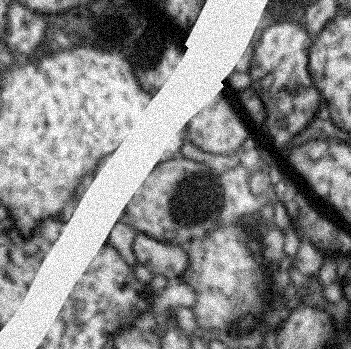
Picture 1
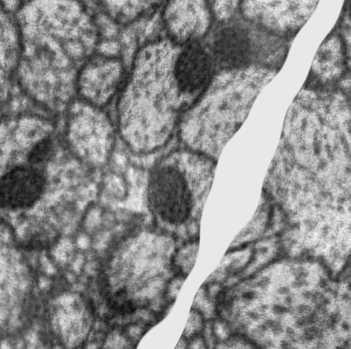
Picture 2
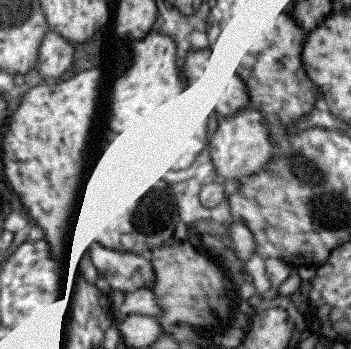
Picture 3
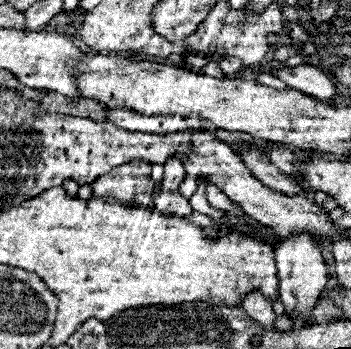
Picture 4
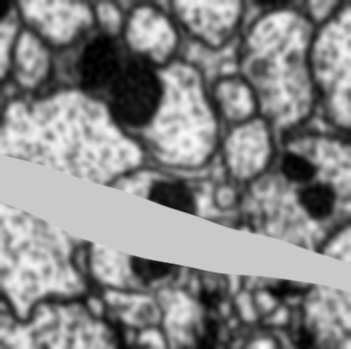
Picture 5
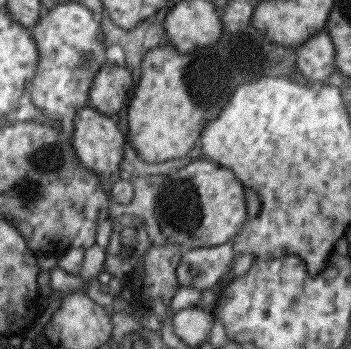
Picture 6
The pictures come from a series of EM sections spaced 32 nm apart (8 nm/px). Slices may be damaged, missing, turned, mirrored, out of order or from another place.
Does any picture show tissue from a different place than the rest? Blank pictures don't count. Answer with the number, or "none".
4

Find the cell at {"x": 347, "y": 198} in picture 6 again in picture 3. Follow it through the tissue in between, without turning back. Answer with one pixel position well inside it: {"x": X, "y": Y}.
{"x": 72, "y": 136}

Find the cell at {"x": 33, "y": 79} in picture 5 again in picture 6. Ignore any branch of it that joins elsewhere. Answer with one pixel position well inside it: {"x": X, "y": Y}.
{"x": 314, "y": 59}

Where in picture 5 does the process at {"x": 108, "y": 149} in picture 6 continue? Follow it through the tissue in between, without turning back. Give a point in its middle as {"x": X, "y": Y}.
{"x": 246, "y": 153}

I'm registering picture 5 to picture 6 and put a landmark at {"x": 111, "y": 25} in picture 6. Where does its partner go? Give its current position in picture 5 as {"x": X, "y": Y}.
{"x": 231, "y": 43}

